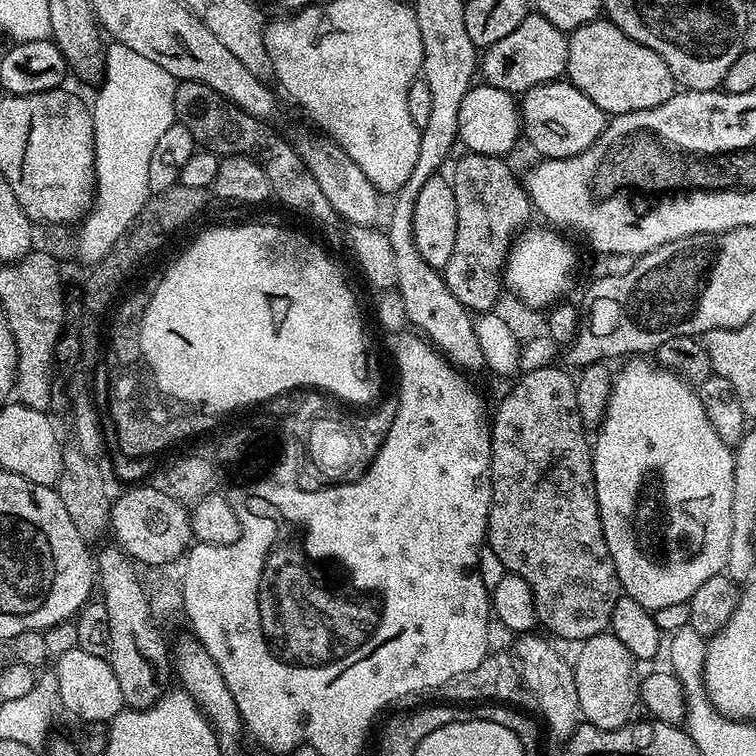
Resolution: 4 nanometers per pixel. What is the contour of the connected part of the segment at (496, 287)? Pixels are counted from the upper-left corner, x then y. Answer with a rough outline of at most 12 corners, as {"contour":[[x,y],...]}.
{"contour":[[504,156],[450,173],[458,234],[442,270],[472,314],[497,306],[533,215]]}

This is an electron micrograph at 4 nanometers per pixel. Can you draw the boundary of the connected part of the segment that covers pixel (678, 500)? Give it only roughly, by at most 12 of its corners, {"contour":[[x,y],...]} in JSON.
{"contour":[[640,360],[591,445],[623,595],[724,572],[736,457]]}

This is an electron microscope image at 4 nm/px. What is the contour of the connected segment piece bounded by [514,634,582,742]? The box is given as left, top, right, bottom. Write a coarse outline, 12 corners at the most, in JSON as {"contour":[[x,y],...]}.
{"contour":[[515,637],[515,659],[552,736],[582,717],[573,665],[551,639]]}

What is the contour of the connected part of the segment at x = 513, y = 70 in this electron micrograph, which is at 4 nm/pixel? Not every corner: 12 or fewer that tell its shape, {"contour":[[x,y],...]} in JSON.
{"contour":[[530,14],[483,49],[485,84],[513,94],[567,73],[568,36]]}

